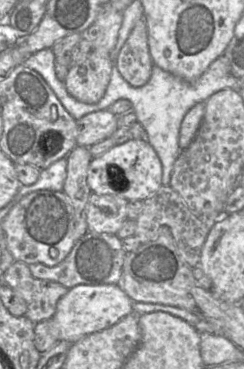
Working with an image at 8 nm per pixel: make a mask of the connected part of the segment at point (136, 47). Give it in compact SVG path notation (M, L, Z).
M144 18L139 19L134 25L114 63L121 76L132 87L144 86L149 81L154 64L149 54Z

